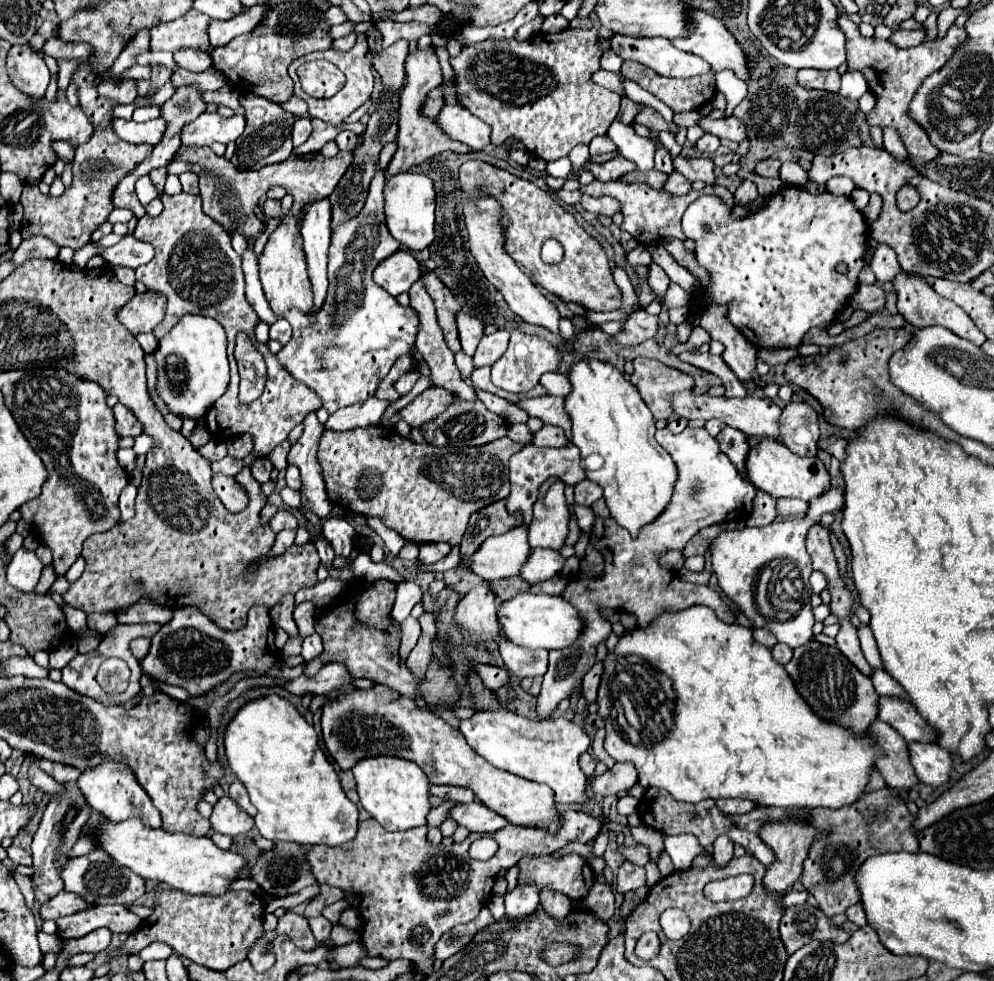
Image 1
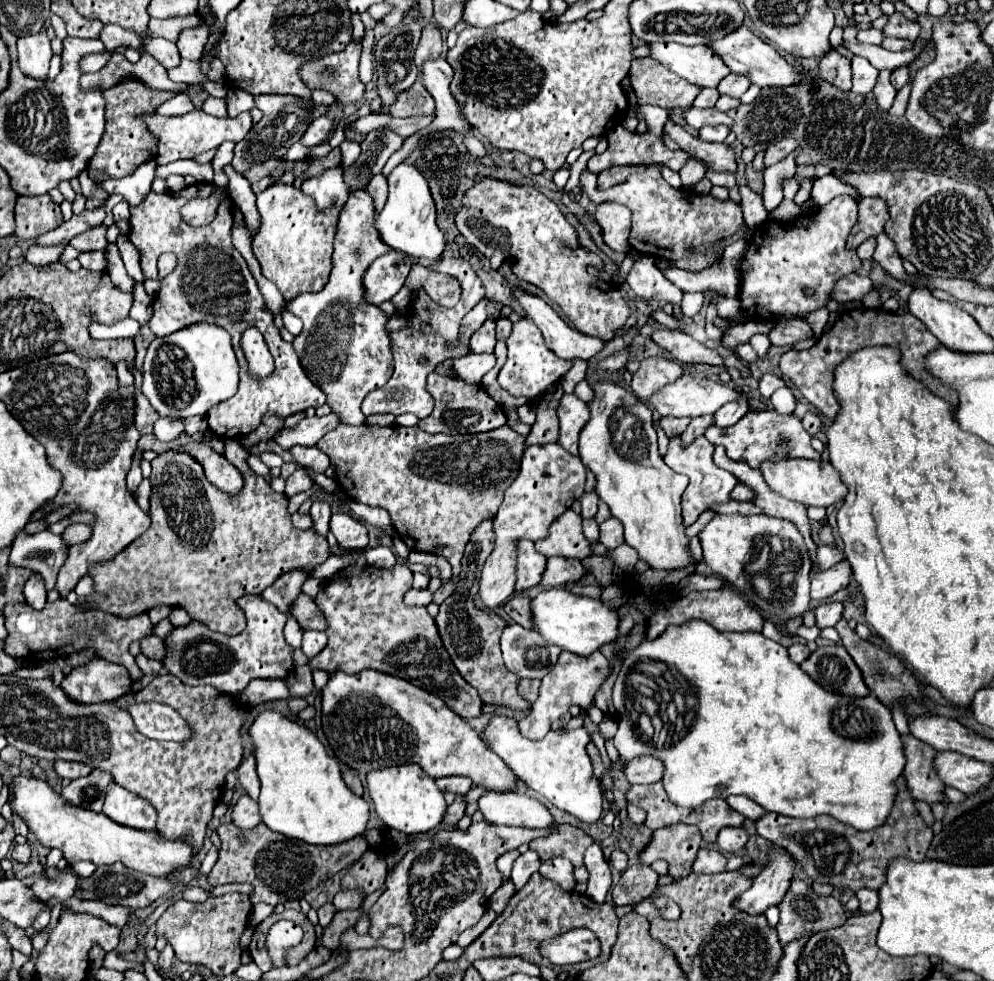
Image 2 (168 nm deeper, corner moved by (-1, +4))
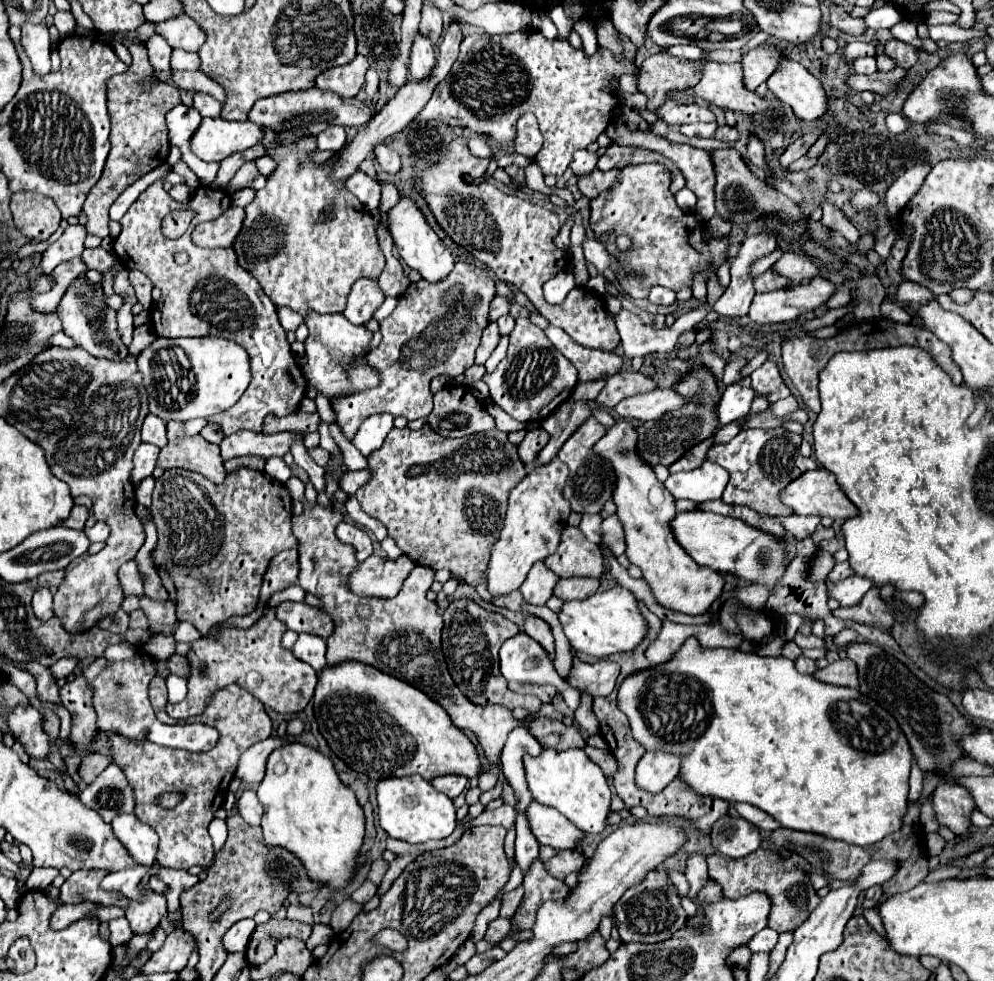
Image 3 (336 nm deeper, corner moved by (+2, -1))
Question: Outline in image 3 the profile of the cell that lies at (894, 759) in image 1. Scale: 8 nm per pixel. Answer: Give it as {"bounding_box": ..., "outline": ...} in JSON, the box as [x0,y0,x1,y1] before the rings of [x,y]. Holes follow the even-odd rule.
{"bounding_box":[933,785,975,835],"outline":[[[939,785],[933,793],[933,807],[941,825],[951,829],[955,835],[963,835],[971,825],[975,801],[961,785]]]}

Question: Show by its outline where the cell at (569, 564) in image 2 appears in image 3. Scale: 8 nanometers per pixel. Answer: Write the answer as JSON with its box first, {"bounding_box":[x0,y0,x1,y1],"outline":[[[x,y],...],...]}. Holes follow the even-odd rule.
{"bounding_box":[555,577,599,601],"outline":[[[571,577],[571,579],[559,579],[559,585],[555,587],[555,597],[561,601],[581,601],[591,595],[595,595],[599,589],[599,581],[595,579],[583,579],[583,577]]]}

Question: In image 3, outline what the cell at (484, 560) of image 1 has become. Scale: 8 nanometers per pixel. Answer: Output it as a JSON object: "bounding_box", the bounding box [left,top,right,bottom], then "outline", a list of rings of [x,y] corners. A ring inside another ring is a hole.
{"bounding_box":[521,561,559,605],"outline":[[[539,561],[537,565],[531,567],[525,583],[521,585],[521,593],[529,603],[545,605],[551,599],[557,581],[559,581],[559,577],[555,573],[551,573],[551,569],[547,569],[545,563]]]}

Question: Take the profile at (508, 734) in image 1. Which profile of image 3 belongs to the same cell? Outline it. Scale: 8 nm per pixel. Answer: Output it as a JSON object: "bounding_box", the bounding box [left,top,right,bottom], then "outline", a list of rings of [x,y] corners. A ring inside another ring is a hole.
{"bounding_box":[525,749,611,833],"outline":[[[545,749],[539,757],[525,757],[525,773],[535,801],[555,807],[585,833],[601,833],[607,827],[607,817],[611,813],[611,789],[601,767],[595,765],[583,749]]]}

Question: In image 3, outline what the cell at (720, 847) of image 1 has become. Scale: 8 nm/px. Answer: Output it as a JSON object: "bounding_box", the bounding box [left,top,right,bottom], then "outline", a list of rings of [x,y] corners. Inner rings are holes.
{"bounding_box":[711,815,761,859],"outline":[[[725,815],[713,823],[711,845],[733,859],[747,857],[761,847],[761,833],[755,825],[737,815]]]}

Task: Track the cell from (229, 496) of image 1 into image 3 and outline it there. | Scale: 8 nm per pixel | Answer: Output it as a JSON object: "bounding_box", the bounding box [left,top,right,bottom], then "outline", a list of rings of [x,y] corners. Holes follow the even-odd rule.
{"bounding_box":[157,421,225,483],"outline":[[[167,421],[169,443],[161,449],[157,467],[163,469],[189,469],[205,475],[213,483],[225,479],[223,459],[219,457],[219,445],[207,443],[201,435],[185,435],[183,421]]]}

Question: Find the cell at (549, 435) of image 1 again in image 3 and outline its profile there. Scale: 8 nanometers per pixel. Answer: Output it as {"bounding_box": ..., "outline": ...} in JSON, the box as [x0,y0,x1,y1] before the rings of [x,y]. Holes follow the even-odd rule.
{"bounding_box":[519,427,549,465],"outline":[[[537,427],[537,429],[531,429],[527,431],[527,437],[519,443],[519,459],[529,465],[535,461],[535,457],[539,455],[539,451],[547,445],[549,437],[547,437],[547,431]]]}

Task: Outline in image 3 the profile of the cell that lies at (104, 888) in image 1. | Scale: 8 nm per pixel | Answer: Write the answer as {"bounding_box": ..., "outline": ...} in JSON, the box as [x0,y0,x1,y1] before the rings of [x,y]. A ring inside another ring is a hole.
{"bounding_box":[127,877,167,935],"outline":[[[147,877],[141,881],[139,891],[143,893],[145,901],[143,903],[131,901],[131,909],[127,909],[127,921],[131,923],[133,935],[151,933],[159,925],[161,917],[167,913],[165,897],[147,887]]]}

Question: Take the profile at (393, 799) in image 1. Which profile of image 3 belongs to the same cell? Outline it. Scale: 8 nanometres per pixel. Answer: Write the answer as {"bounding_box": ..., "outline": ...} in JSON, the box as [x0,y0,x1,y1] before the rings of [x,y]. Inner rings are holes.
{"bounding_box":[377,775,457,843],"outline":[[[419,775],[383,779],[377,785],[379,803],[379,825],[387,831],[391,839],[401,839],[407,843],[423,843],[429,839],[445,839],[453,833],[457,817],[453,801],[435,791],[429,781]]]}

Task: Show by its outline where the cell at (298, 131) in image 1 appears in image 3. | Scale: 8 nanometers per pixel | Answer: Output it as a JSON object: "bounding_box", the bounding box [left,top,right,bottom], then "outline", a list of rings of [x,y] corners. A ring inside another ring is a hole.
{"bounding_box":[317,125,347,153],"outline":[[[333,125],[331,129],[325,129],[323,133],[317,135],[317,143],[319,143],[321,151],[335,151],[337,153],[343,149],[345,141],[347,141],[347,135],[341,125]]]}

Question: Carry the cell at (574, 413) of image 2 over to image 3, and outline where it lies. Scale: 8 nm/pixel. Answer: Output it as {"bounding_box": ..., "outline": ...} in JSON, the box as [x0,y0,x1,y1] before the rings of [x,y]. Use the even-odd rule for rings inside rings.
{"bounding_box":[557,417,617,515],"outline":[[[589,417],[587,423],[581,425],[579,431],[575,431],[567,439],[567,443],[563,445],[563,449],[557,455],[569,467],[569,481],[563,487],[563,497],[569,501],[571,511],[575,511],[579,515],[585,515],[585,513],[601,513],[603,505],[607,501],[611,501],[613,491],[615,491],[617,475],[613,471],[613,465],[607,459],[603,459],[601,455],[597,455],[593,451],[595,443],[605,435],[605,431],[607,429],[595,417]]]}

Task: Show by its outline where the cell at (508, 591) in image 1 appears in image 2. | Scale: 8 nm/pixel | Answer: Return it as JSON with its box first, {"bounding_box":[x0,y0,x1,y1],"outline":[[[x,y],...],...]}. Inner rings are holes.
{"bounding_box":[504,592,532,628],"outline":[[[516,592],[512,600],[504,604],[504,610],[510,616],[510,620],[530,628],[530,600],[532,598],[528,596],[528,592]]]}

